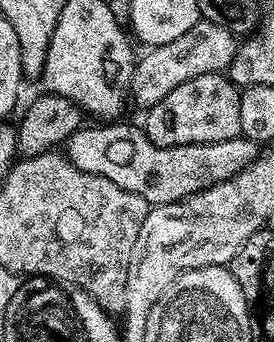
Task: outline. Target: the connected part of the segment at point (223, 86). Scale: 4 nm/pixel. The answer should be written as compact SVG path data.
M219 73L201 74L176 86L145 113L146 137L158 148L181 144L211 144L235 139L240 133L240 92L233 80Z

